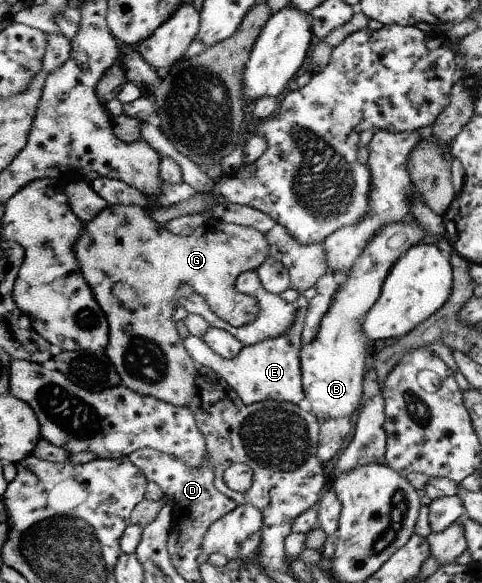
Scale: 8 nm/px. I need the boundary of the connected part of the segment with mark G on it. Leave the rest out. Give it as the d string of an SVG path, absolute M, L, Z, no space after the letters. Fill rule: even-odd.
M124 203L108 205L95 219L87 222L76 241L74 252L85 281L89 283L95 301L105 314L108 342L102 351L121 383L140 394L181 407L195 399L194 379L200 369L189 357L175 328L173 313L178 303L177 289L182 283L191 284L195 293L204 297L216 316L236 328L250 324L259 313L258 301L253 296L238 292L236 279L243 272L256 270L269 257L265 234L255 228L212 219L191 235L178 236L150 218L147 208Z

